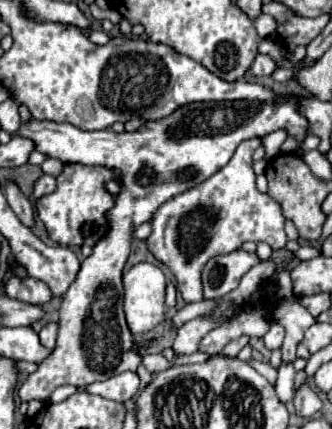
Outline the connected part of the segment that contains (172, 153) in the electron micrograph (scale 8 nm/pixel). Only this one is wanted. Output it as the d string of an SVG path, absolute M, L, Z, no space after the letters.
M192 102L180 106L170 116L146 120L138 130L122 134L110 128L84 132L72 124L36 118L20 124L16 136L32 140L34 148L48 158L58 158L66 164L100 164L120 172L120 192L114 196L112 210L108 210L108 234L96 242L92 254L82 262L76 280L70 284L60 306L56 350L20 386L18 394L22 402L46 400L52 390L62 384L80 388L96 380L108 380L110 376L126 370L136 372L140 356L130 352L134 336L126 326L122 310L122 270L130 256L134 230L142 222L148 222L166 200L216 174L224 164L228 164L240 142L256 136L264 138L280 128L288 130L288 136L298 138L298 142L306 138L308 122L300 116L296 102Z

